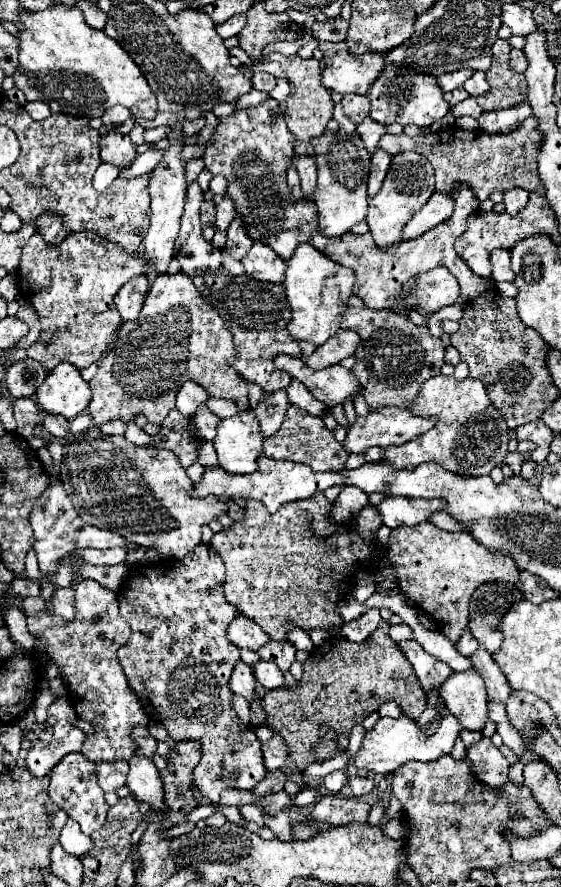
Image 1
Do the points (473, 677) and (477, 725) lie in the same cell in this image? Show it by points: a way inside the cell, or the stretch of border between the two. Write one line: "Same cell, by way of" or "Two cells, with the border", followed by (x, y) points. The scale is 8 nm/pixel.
Same cell, by way of (479, 701)

